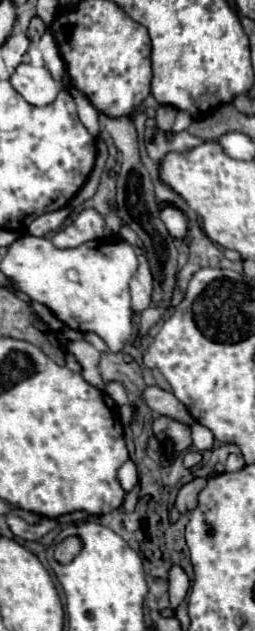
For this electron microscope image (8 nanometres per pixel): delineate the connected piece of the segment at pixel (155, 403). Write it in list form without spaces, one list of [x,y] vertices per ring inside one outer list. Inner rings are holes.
[[[159,386],[145,388],[145,402],[147,402],[147,406],[151,410],[155,410],[155,412],[159,412],[163,416],[171,416],[175,420],[193,424],[193,418],[189,416],[187,408],[183,404],[179,404],[179,408],[177,408],[177,398],[173,396],[173,392],[165,392]]]

